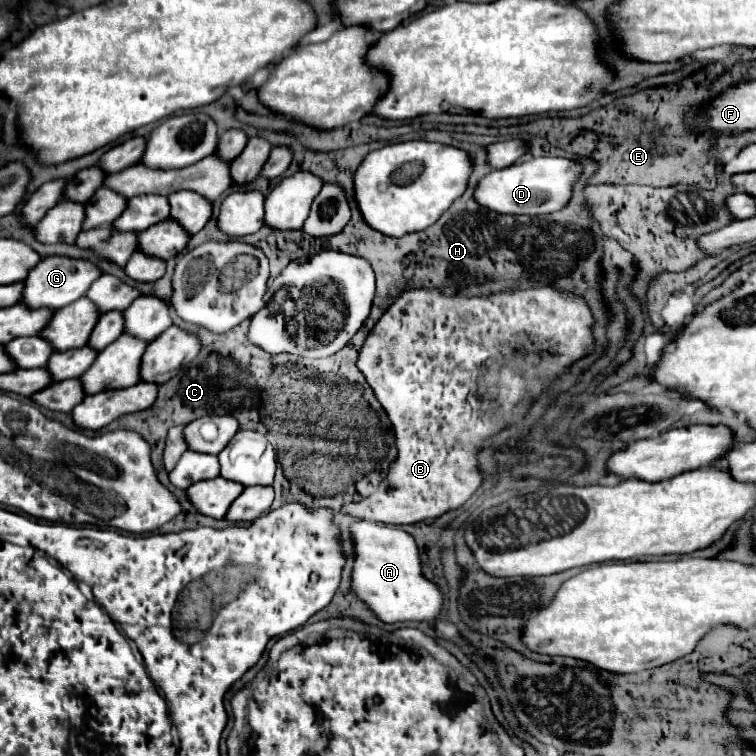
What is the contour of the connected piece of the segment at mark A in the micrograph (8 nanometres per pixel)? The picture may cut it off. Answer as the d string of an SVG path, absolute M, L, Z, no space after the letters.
M356 521L350 525L354 543L352 593L368 605L374 617L386 625L400 621L434 621L442 607L440 589L422 577L418 545L410 533L394 525Z

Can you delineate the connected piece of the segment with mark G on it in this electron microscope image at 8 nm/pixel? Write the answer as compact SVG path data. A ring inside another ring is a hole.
M56 255L40 259L38 265L24 279L24 289L22 289L20 303L26 305L28 309L42 309L42 307L48 307L52 311L62 309L62 307L74 303L76 299L84 297L86 291L88 291L88 285L92 285L92 281L96 277L100 277L100 271L90 261L56 257Z

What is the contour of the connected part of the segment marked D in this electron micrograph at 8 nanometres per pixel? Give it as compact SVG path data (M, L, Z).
M538 157L526 163L514 163L506 169L492 171L482 177L474 189L474 199L480 207L498 215L544 215L560 211L572 193L574 181L580 175L580 165L564 157Z

